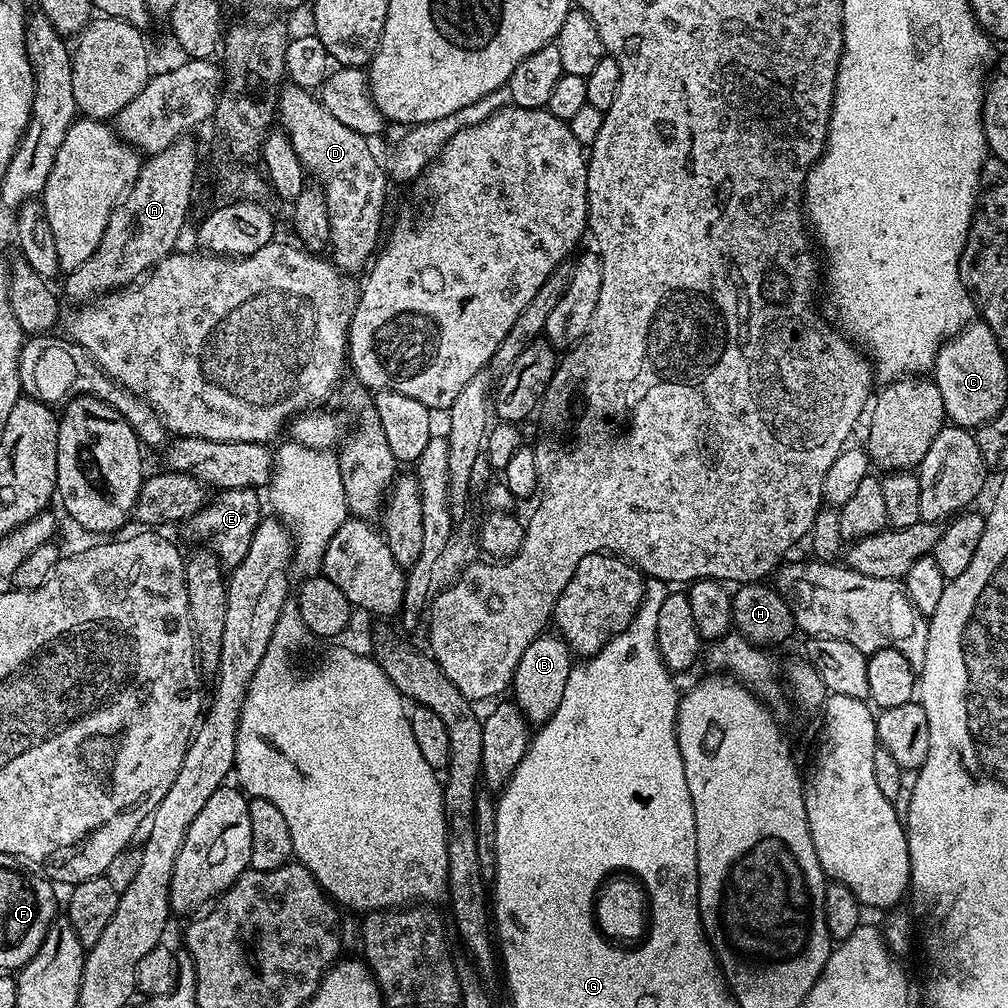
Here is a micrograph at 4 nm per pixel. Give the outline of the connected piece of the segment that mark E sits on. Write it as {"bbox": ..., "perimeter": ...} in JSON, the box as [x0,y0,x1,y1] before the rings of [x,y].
{"bbox":[183,488,261,570],"perimeter":[[[225,488],[217,491],[216,496],[207,501],[190,519],[183,521],[184,536],[193,540],[193,545],[209,548],[220,559],[225,569],[231,570],[242,562],[246,550],[250,548],[250,538],[254,538],[254,530],[259,526],[261,493],[255,488]]]}

